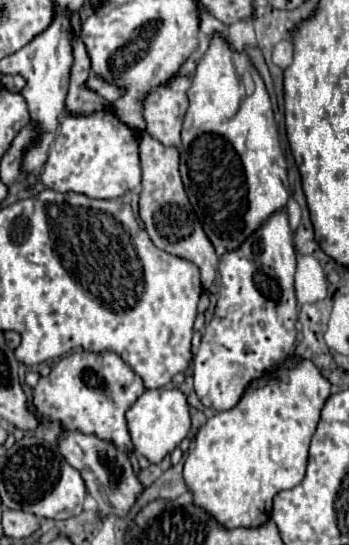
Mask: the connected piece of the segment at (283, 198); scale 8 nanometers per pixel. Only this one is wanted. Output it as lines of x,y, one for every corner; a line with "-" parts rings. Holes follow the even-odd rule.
214,37
210,41
206,55
198,61
192,87
188,89
188,99
190,99
190,107
182,129
180,173
186,187
186,195
202,223
206,237
214,245
216,253
224,255
240,249
240,245
254,231
258,231
268,221
270,215
286,207
292,195
292,189
288,185
288,165
278,143
278,129
276,129
270,97
266,93
260,75
250,65
250,59
230,49
224,39
-
244,73
250,73
256,83
256,91
252,97
246,95
246,87
242,81

